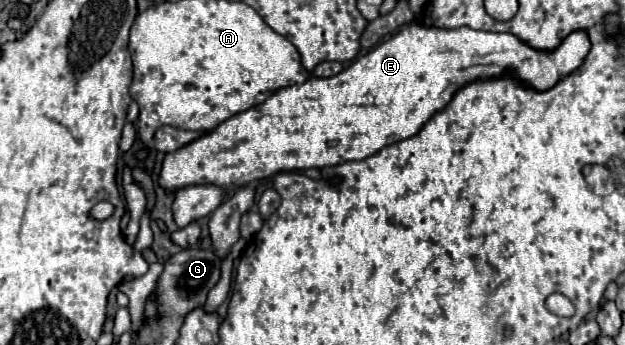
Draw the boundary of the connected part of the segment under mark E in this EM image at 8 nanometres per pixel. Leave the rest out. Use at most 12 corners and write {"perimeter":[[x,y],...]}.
{"perimeter":[[413,21],[169,153],[159,183],[227,189],[365,159],[473,81],[547,91],[571,31]]}

